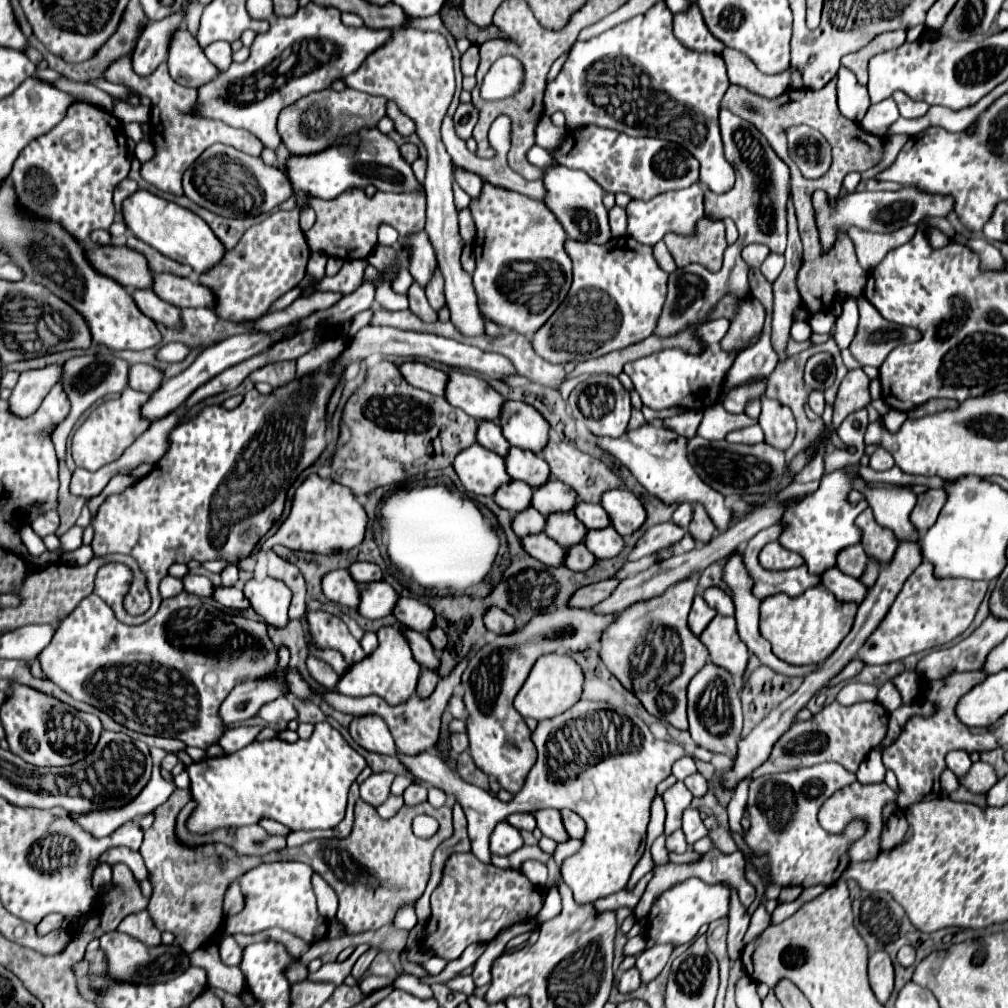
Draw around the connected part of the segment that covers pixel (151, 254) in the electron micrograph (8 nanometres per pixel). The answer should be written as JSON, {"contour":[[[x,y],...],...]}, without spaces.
{"contour":[[[134,235],[128,237],[128,247],[140,251],[146,261],[148,261],[148,267],[154,271],[154,273],[172,273],[172,275],[180,275],[180,277],[190,277],[192,275],[192,267],[190,265],[180,265],[168,257],[164,257],[162,253],[156,253],[156,249],[152,249],[150,245],[146,245],[144,241],[136,239]]]}

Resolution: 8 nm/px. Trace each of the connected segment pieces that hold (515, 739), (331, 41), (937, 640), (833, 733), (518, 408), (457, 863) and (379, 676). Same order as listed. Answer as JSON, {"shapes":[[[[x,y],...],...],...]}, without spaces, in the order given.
{"shapes":[[[[556,609],[552,613],[538,613],[528,625],[506,635],[490,635],[486,645],[472,653],[466,671],[462,673],[464,705],[468,711],[466,733],[470,741],[470,755],[474,763],[486,773],[494,775],[502,789],[518,793],[524,787],[526,775],[536,763],[536,747],[530,739],[520,713],[516,713],[512,701],[526,681],[532,665],[546,653],[576,653],[600,641],[606,625],[612,623],[612,615],[596,615],[590,609]]],[[[310,1],[292,17],[272,17],[268,33],[256,35],[250,57],[244,63],[232,63],[228,71],[198,87],[200,115],[246,129],[266,147],[276,149],[280,145],[276,131],[278,113],[300,97],[306,97],[306,93],[328,89],[332,81],[360,69],[368,53],[386,45],[388,37],[392,37],[392,29],[346,27],[340,21],[338,9],[320,7]]],[[[922,561],[922,565],[908,577],[902,591],[890,605],[884,621],[878,629],[864,641],[856,659],[864,665],[884,665],[896,659],[904,659],[912,653],[920,653],[944,643],[950,643],[960,633],[968,629],[974,615],[988,591],[988,581],[968,581],[968,579],[948,579],[940,581],[932,573],[932,563]]],[[[834,701],[830,705],[824,705],[810,719],[794,721],[790,729],[776,741],[776,747],[772,747],[768,761],[756,767],[748,779],[752,781],[754,777],[762,777],[768,773],[812,767],[824,761],[836,761],[846,771],[856,773],[858,765],[866,759],[866,755],[884,739],[886,729],[888,729],[888,713],[878,701],[864,701],[850,707],[844,707],[838,701]]],[[[504,401],[498,421],[502,435],[510,445],[540,453],[548,443],[548,423],[546,419],[532,409],[532,405],[522,401]]],[[[454,853],[444,867],[444,877],[438,889],[432,893],[432,915],[436,917],[436,931],[432,933],[430,949],[442,957],[442,959],[458,959],[462,951],[472,943],[488,943],[492,941],[500,931],[514,925],[516,921],[528,921],[534,917],[542,907],[542,889],[532,885],[528,877],[516,869],[498,869],[494,865],[486,865],[478,861],[472,853]]],[[[382,627],[378,631],[378,649],[368,655],[358,665],[350,667],[338,681],[338,689],[344,695],[350,697],[366,697],[366,695],[378,695],[390,705],[398,705],[400,701],[406,701],[410,695],[416,693],[416,683],[420,677],[420,665],[412,657],[410,645],[406,637],[396,627]]]]}

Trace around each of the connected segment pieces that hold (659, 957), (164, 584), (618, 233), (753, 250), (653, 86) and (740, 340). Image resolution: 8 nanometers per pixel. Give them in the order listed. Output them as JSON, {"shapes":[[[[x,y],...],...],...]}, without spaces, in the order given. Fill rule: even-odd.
{"shapes":[[[[654,945],[654,947],[648,947],[644,953],[640,953],[636,957],[634,967],[640,971],[642,985],[650,983],[664,969],[672,951],[674,951],[672,945]]],[[[166,577],[164,581],[160,581],[160,595],[166,599],[166,597],[172,597],[172,595],[178,595],[182,593],[182,581],[180,579],[174,579],[174,577]]],[[[614,205],[608,211],[608,219],[610,219],[610,229],[612,229],[612,237],[622,237],[626,235],[626,211],[618,205]]],[[[748,245],[744,251],[742,251],[742,259],[752,267],[752,269],[758,269],[762,265],[762,261],[768,257],[770,249],[766,245]]],[[[660,1],[644,15],[636,15],[634,19],[620,23],[598,37],[576,41],[560,75],[546,87],[544,115],[562,111],[566,115],[568,129],[598,125],[618,129],[630,137],[662,137],[680,143],[700,161],[700,183],[714,193],[726,193],[734,185],[734,169],[724,159],[718,111],[728,85],[724,59],[716,53],[696,53],[684,47],[672,33],[670,9],[664,1]]],[[[754,297],[743,298],[740,301],[740,311],[730,323],[726,337],[721,340],[721,348],[726,353],[742,351],[760,331],[765,322],[765,309]]]]}

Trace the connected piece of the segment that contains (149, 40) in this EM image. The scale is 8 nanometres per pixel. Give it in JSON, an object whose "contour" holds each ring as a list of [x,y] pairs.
{"contour":[[[182,13],[166,17],[162,21],[150,21],[148,27],[142,31],[136,49],[132,53],[132,69],[140,77],[146,77],[156,71],[160,63],[168,57],[168,41],[170,33],[184,23]]]}

